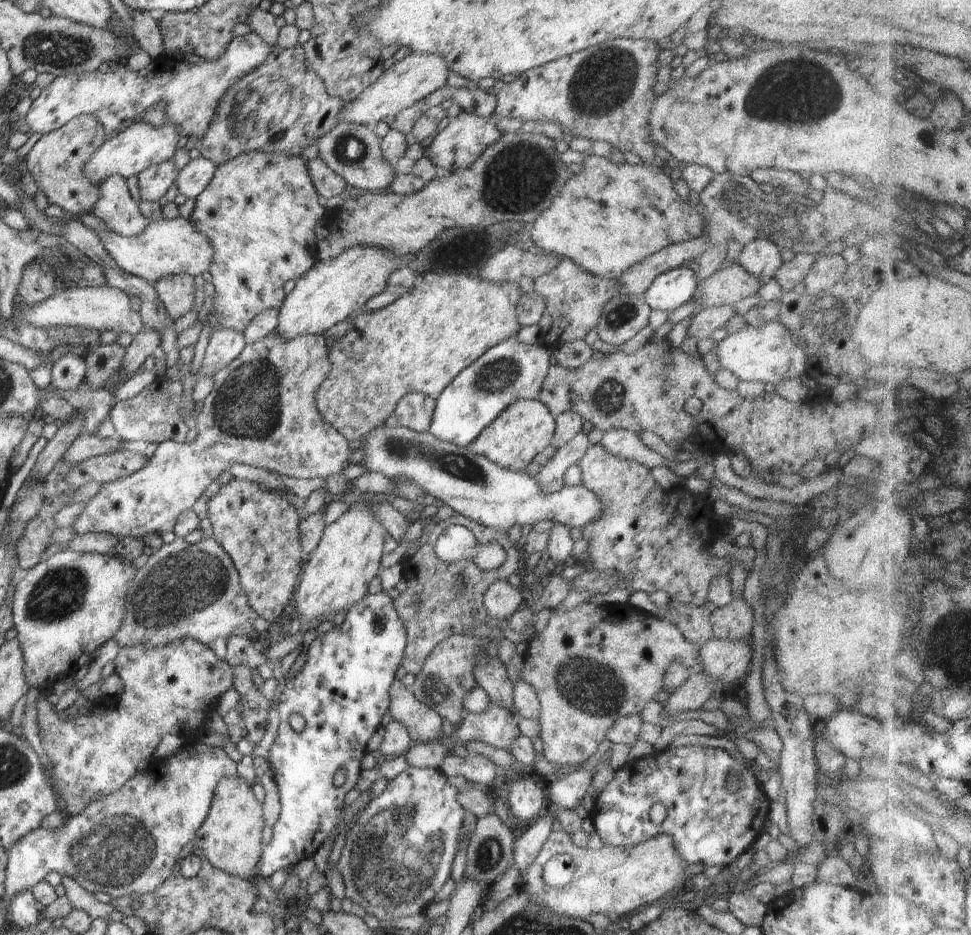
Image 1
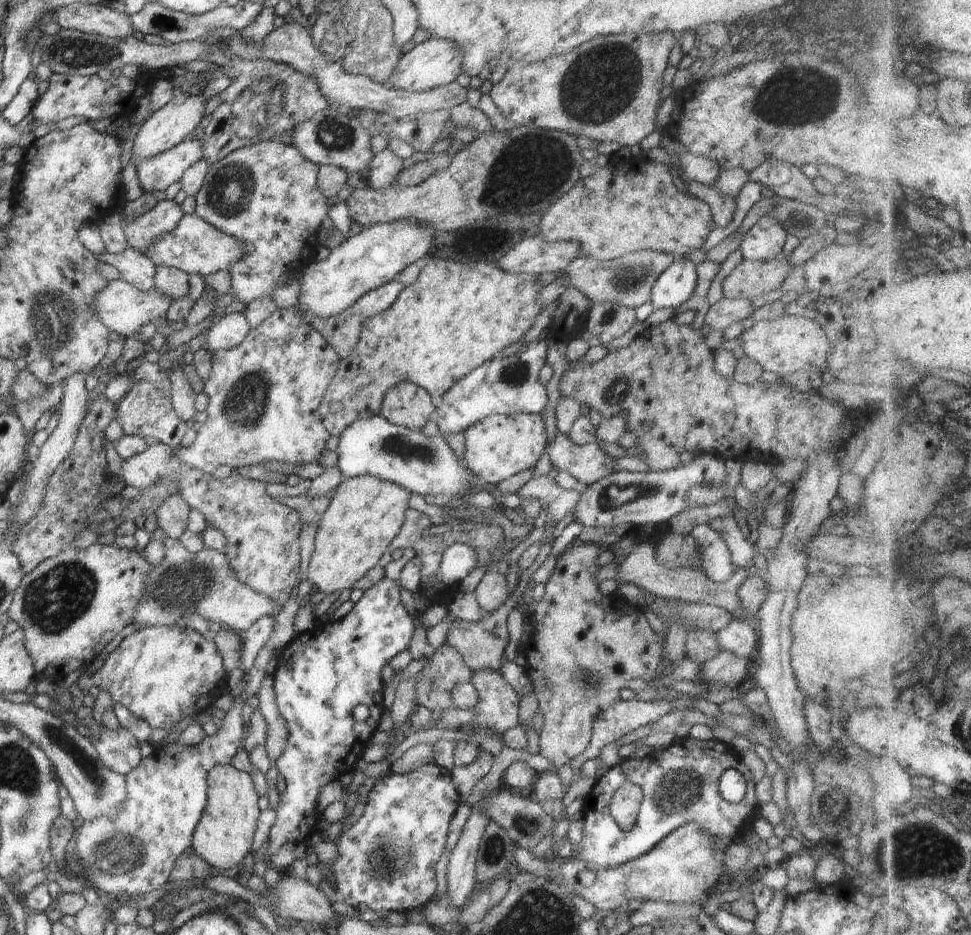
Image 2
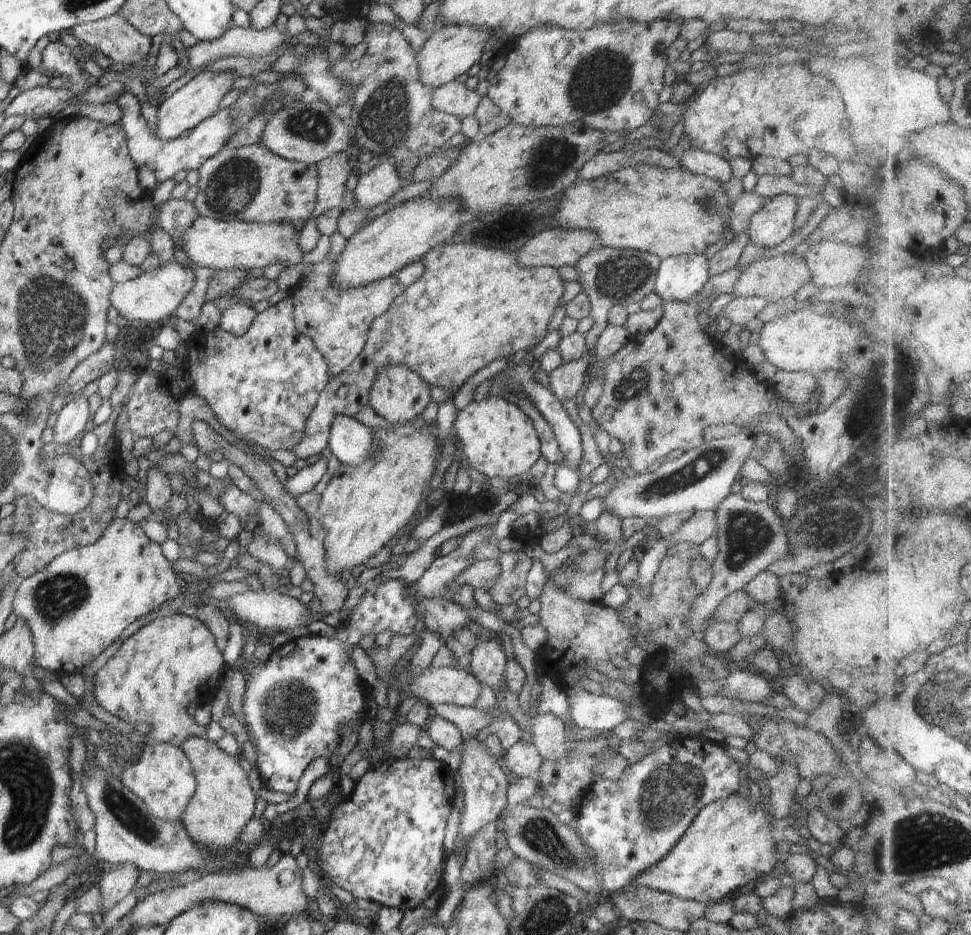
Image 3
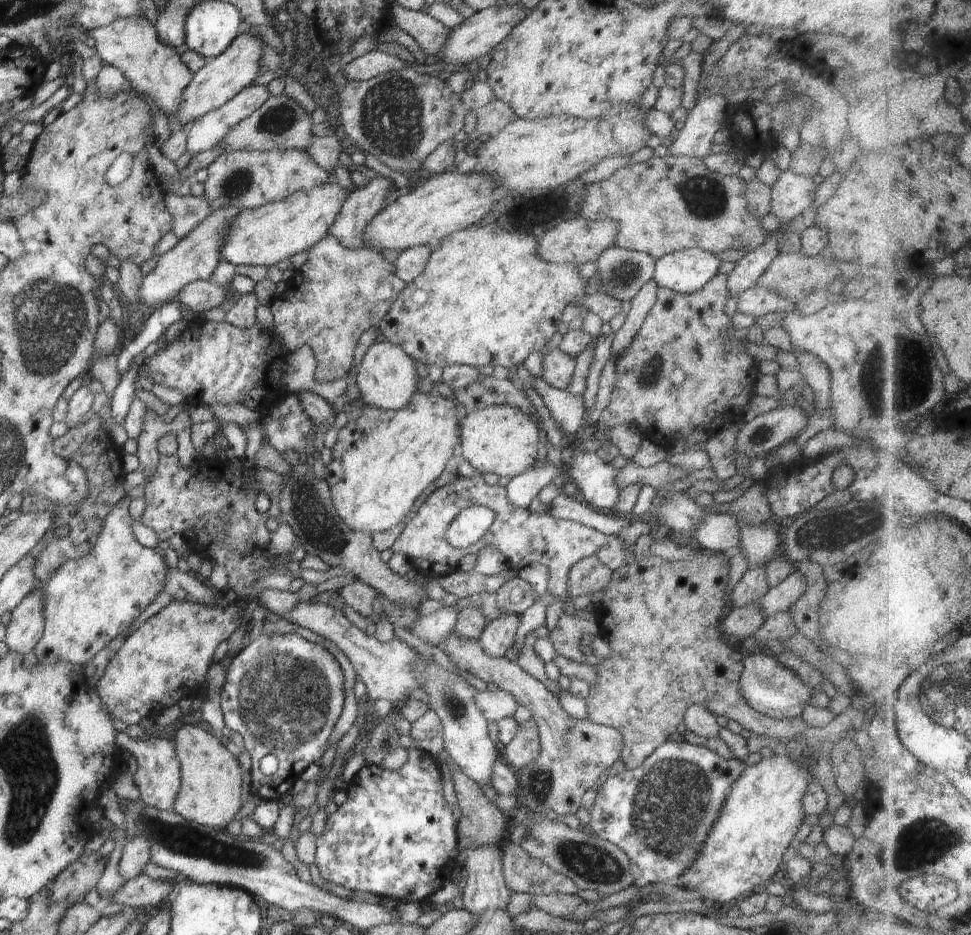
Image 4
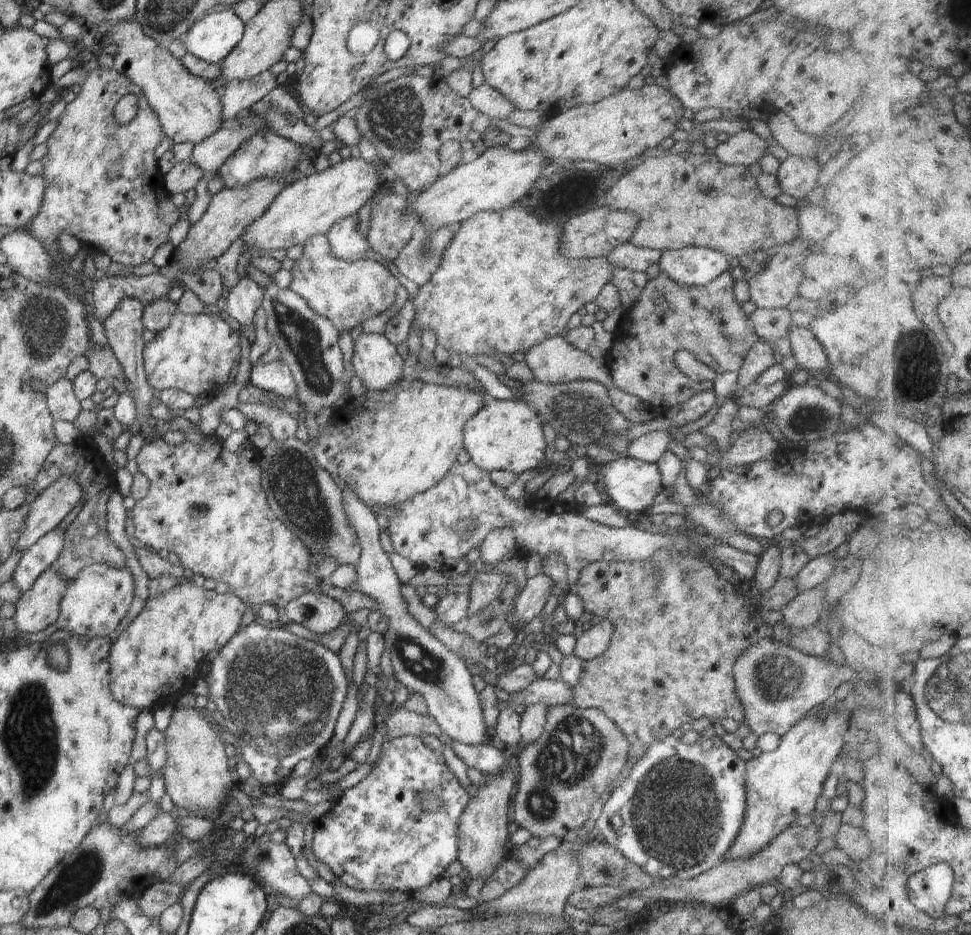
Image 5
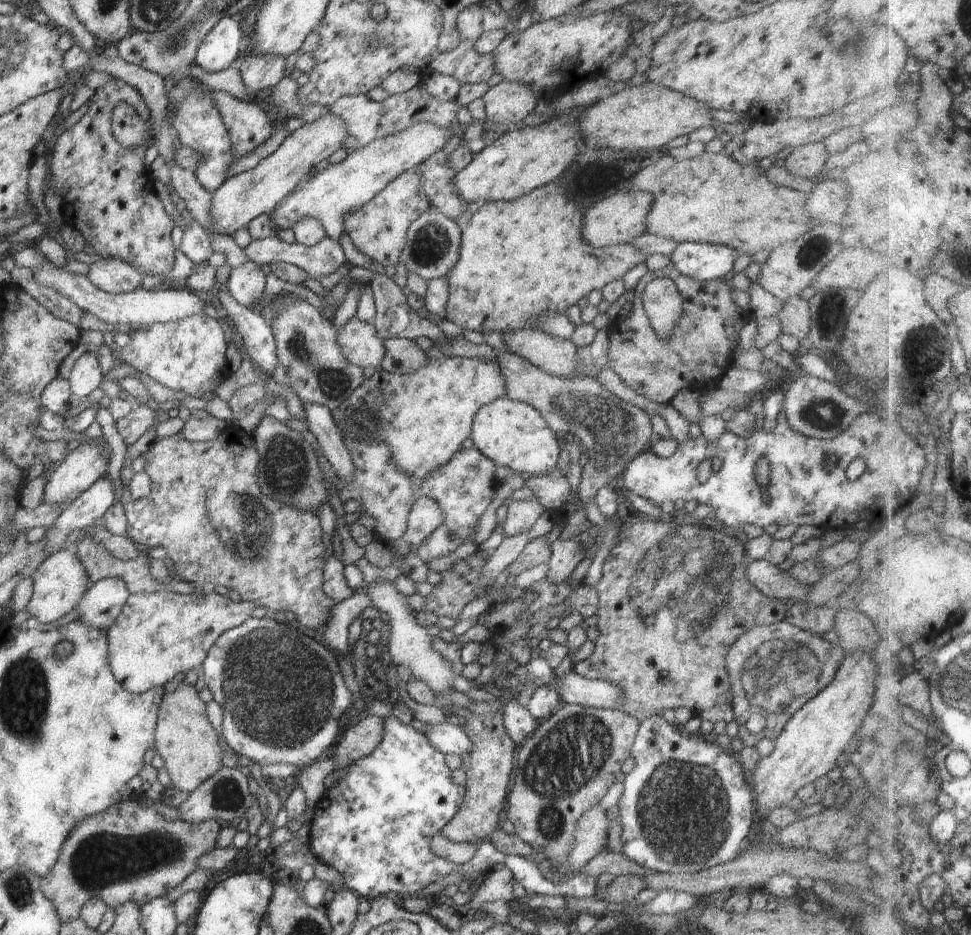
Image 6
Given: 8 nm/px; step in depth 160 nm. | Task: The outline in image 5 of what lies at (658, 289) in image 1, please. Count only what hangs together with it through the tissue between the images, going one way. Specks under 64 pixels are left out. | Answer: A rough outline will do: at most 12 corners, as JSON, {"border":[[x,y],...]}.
{"border":[[708,247],[661,252],[659,267],[686,286],[706,286],[731,270]]}

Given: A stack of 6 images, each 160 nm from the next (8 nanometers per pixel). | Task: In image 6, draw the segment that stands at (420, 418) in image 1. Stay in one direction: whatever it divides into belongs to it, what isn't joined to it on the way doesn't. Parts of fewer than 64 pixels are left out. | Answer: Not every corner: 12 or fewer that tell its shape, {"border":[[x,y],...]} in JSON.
{"border":[[352,317],[337,328],[344,358],[381,368],[384,347],[370,322]]}

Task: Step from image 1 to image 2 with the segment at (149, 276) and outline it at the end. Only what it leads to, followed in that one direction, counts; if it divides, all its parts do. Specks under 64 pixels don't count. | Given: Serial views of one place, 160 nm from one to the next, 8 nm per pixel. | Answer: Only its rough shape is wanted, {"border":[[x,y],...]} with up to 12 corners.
{"border":[[184,215],[142,255],[196,274],[228,271],[247,244]]}

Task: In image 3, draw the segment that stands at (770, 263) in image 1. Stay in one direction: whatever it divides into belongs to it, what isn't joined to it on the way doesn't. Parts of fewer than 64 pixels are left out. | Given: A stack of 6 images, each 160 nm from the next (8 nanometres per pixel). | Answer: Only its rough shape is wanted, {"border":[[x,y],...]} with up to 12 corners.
{"border":[[766,199],[750,219],[750,242],[768,248],[796,230],[799,200]]}

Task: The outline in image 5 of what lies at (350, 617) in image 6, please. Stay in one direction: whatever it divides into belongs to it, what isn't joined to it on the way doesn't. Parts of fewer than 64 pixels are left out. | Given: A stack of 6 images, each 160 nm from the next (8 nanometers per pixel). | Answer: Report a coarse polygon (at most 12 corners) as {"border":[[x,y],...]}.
{"border":[[324,593],[284,607],[288,622],[316,635],[344,624],[346,611]]}

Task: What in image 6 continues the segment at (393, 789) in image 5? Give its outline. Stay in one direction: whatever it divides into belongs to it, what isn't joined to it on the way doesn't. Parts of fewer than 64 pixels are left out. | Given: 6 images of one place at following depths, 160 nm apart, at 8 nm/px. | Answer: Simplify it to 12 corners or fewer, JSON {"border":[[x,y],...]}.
{"border":[[422,732],[382,740],[325,790],[309,849],[369,901],[464,866],[432,837],[465,787]]}

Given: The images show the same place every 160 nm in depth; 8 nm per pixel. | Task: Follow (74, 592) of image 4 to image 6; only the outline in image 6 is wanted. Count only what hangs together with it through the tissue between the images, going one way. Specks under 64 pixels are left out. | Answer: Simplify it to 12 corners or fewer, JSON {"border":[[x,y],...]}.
{"border":[[121,578],[90,585],[78,604],[85,625],[108,630],[130,596]]}

